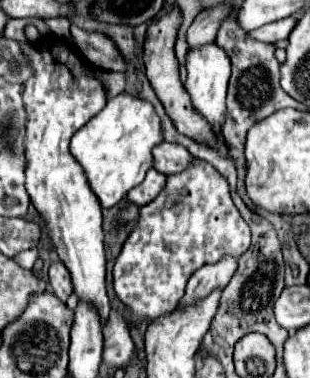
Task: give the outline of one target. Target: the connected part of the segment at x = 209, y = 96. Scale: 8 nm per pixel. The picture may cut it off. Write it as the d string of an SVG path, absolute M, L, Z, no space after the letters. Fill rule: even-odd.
M210 42L204 44L202 48L190 48L188 60L186 60L186 70L188 78L184 88L188 90L194 108L212 124L212 130L220 134L222 122L224 122L224 110L226 110L226 88L228 88L228 78L230 78L230 58L224 48L218 48L218 44Z

